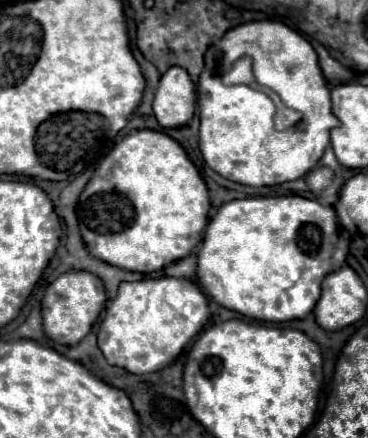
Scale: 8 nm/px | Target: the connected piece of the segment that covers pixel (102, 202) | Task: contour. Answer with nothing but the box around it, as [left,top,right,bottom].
[78,130,208,274]

